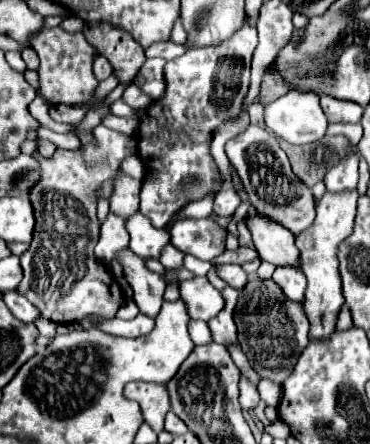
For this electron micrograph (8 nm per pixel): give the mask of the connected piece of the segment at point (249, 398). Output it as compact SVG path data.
M246 378L240 380L240 398L238 400L240 400L242 410L254 410L258 406L258 402L260 402L258 390Z

